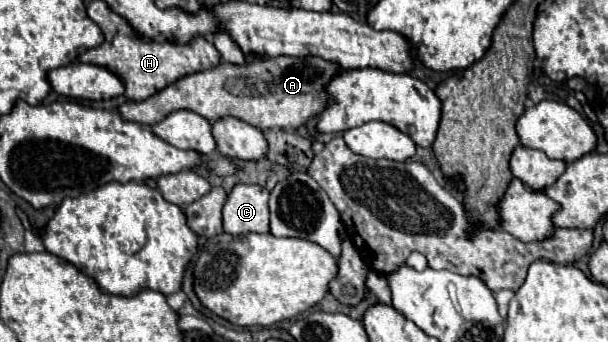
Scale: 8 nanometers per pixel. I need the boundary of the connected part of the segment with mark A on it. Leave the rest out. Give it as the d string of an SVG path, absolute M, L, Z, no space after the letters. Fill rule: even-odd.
M277 57L263 61L249 61L245 67L221 63L213 69L181 77L177 83L165 87L145 101L125 101L119 107L123 121L135 121L147 127L163 121L169 113L189 109L205 119L219 121L223 117L237 117L261 131L279 127L283 131L299 129L309 117L325 107L325 85L339 71L337 63L317 57Z

